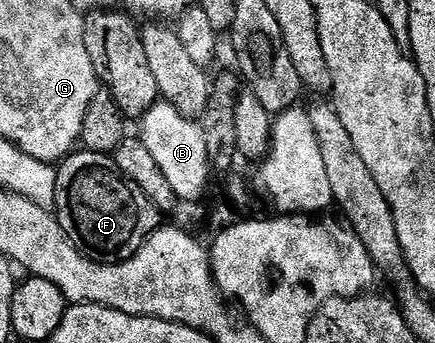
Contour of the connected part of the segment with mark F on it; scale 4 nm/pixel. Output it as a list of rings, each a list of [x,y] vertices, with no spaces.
[[[84,149],[74,150],[60,160],[53,207],[63,233],[67,233],[67,237],[85,254],[86,259],[94,259],[96,263],[122,263],[133,259],[163,223],[161,210],[147,201],[147,193],[143,193],[143,189],[130,184],[112,157]]]

